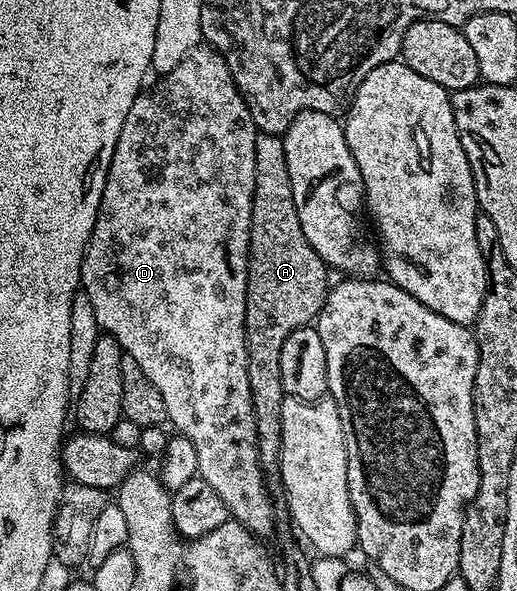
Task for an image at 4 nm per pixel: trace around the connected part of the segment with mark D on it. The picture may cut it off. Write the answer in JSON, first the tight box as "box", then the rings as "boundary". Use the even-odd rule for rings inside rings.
{"box":[80,45,275,536],"boundary":[[[208,45],[198,46],[189,52],[185,59],[179,61],[175,69],[162,74],[157,79],[157,88],[148,95],[142,93],[131,105],[127,113],[127,121],[123,121],[123,129],[119,133],[119,141],[115,145],[115,153],[111,157],[111,165],[107,173],[107,181],[103,185],[103,197],[99,201],[99,213],[95,217],[93,232],[85,247],[85,256],[81,262],[80,290],[91,297],[91,309],[95,309],[95,321],[104,334],[115,337],[119,341],[124,354],[135,357],[139,361],[139,369],[147,373],[147,381],[159,389],[159,397],[163,397],[165,414],[168,422],[177,426],[176,430],[191,445],[195,445],[195,454],[199,456],[198,476],[223,501],[226,510],[236,522],[243,524],[254,536],[273,535],[275,518],[273,519],[273,503],[265,492],[267,476],[261,469],[259,449],[257,448],[257,426],[251,401],[251,385],[247,381],[247,345],[245,344],[245,302],[247,301],[247,281],[249,280],[249,230],[251,229],[251,209],[255,193],[255,141],[258,129],[251,113],[245,104],[245,97],[235,85],[220,53]]]}

